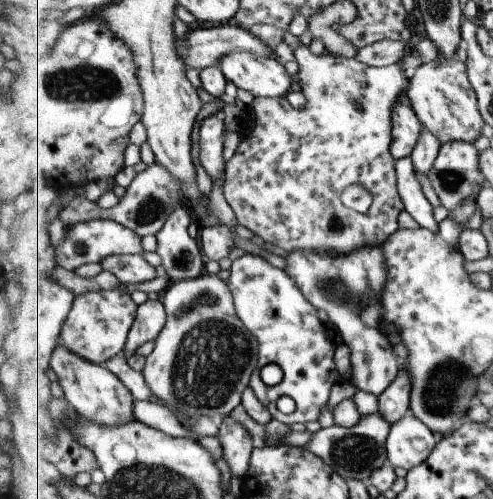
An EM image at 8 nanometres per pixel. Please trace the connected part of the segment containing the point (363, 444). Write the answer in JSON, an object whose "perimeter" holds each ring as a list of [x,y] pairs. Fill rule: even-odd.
{"perimeter":[[[378,411],[371,416],[363,416],[361,422],[351,428],[341,428],[337,425],[322,428],[315,433],[306,448],[311,450],[315,456],[323,458],[327,466],[338,470],[347,481],[363,480],[369,483],[373,472],[388,463],[386,442],[392,426],[393,424],[389,424],[383,418],[383,414]]]}

